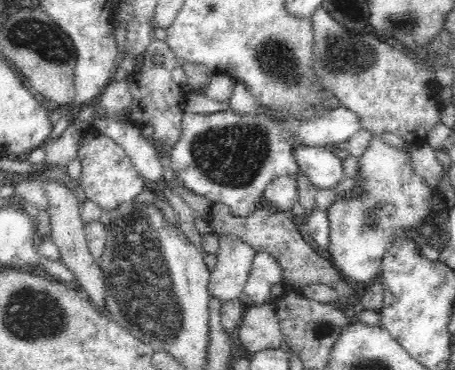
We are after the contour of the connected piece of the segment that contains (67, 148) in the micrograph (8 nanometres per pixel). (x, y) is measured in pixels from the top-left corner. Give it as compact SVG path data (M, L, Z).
M75 119L61 136L55 139L50 145L46 146L46 158L44 163L47 165L58 165L62 169L77 158L78 139L80 131L88 124Z

